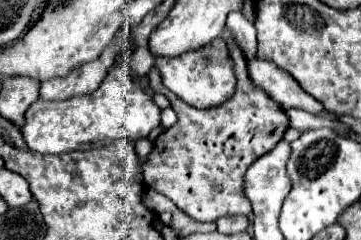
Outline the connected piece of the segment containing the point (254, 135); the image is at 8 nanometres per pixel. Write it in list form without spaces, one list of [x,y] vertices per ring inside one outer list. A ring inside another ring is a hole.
[[[227,29],[223,31],[223,37],[229,43],[229,57],[237,75],[237,91],[219,107],[195,109],[163,87],[157,69],[147,73],[151,89],[171,101],[179,121],[155,141],[155,147],[143,165],[143,179],[149,189],[169,197],[195,221],[217,221],[225,215],[249,215],[251,205],[241,191],[245,171],[257,157],[271,151],[287,129],[285,113],[251,83],[243,51]]]

